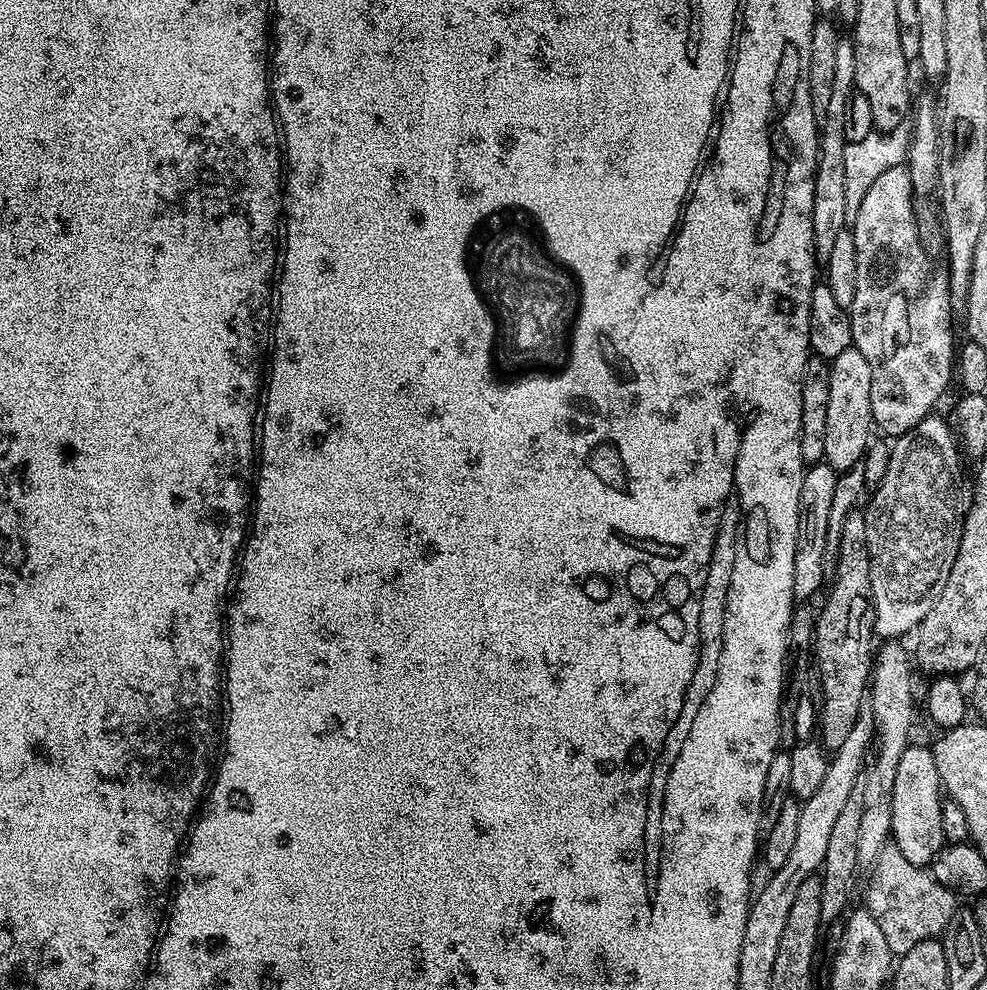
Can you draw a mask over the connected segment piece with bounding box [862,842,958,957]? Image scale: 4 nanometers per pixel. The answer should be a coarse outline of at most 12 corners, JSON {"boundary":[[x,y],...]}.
{"boundary":[[884,845],[862,904],[893,954],[943,937],[957,893]]}

